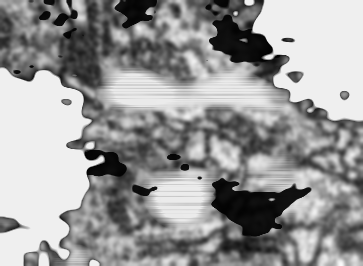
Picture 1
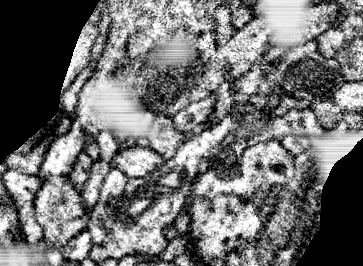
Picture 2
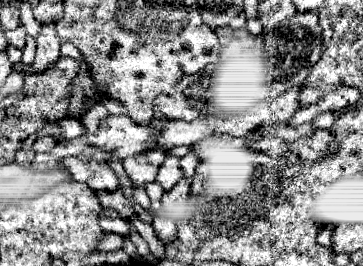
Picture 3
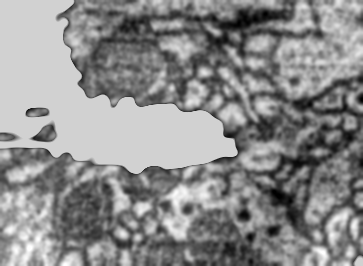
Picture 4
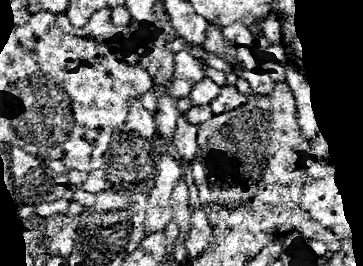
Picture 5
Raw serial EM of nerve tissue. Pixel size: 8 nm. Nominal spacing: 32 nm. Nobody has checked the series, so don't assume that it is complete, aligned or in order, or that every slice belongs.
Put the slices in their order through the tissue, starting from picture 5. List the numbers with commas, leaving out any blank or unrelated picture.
5, 3, 4, 1, 2

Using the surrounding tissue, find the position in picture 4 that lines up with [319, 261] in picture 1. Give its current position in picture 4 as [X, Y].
[316, 0]

